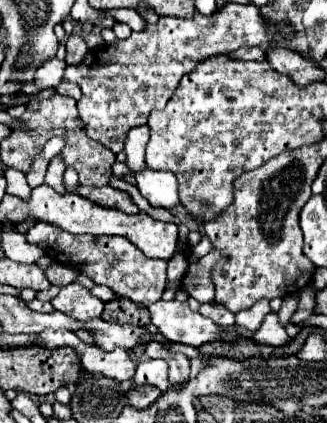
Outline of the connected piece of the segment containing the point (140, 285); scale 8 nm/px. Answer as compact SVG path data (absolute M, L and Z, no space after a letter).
M36 223L28 233L28 243L34 243L34 245L40 245L44 249L44 253L66 265L66 267L72 267L72 269L78 269L82 275L88 275L94 283L98 285L106 285L110 287L116 295L120 297L126 297L134 303L140 303L140 305L150 305L150 303L156 303L164 289L166 289L166 261L160 261L160 259L150 259L150 257L144 257L144 253L140 253L140 249L136 249L125 237L104 237L104 235L72 235L64 229L58 229L56 225L50 225L50 223Z

